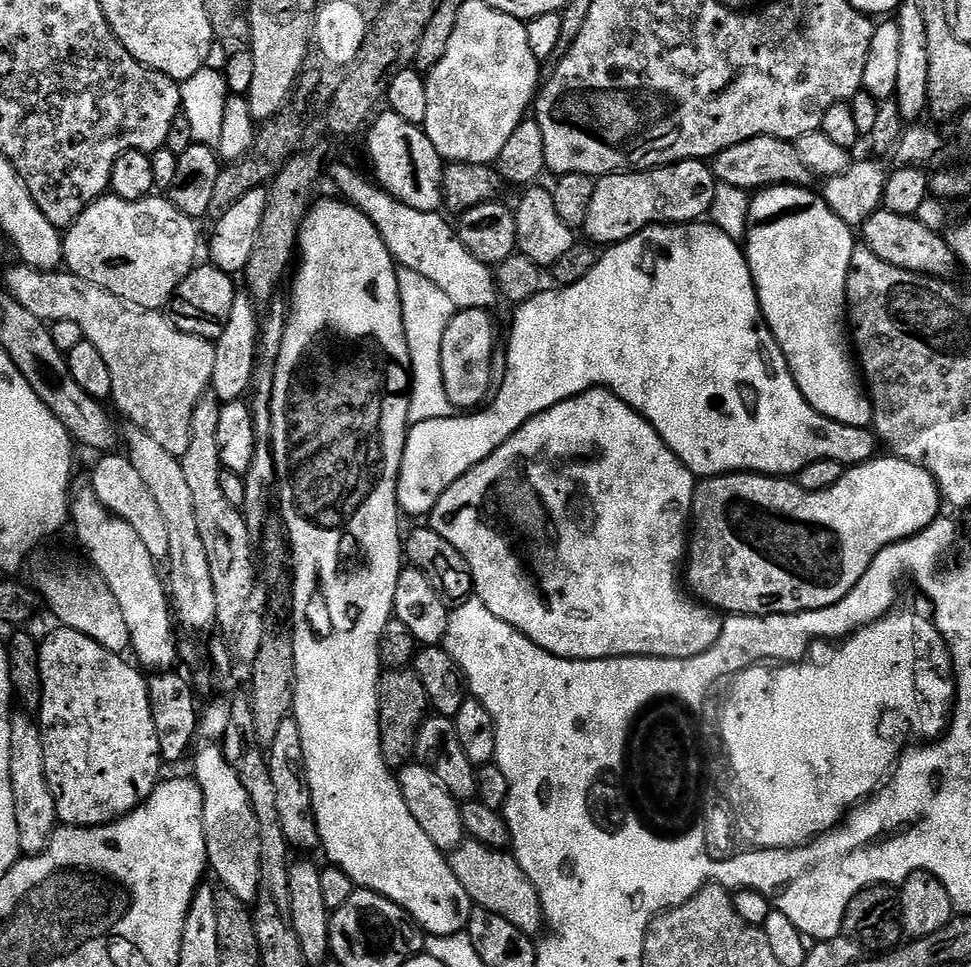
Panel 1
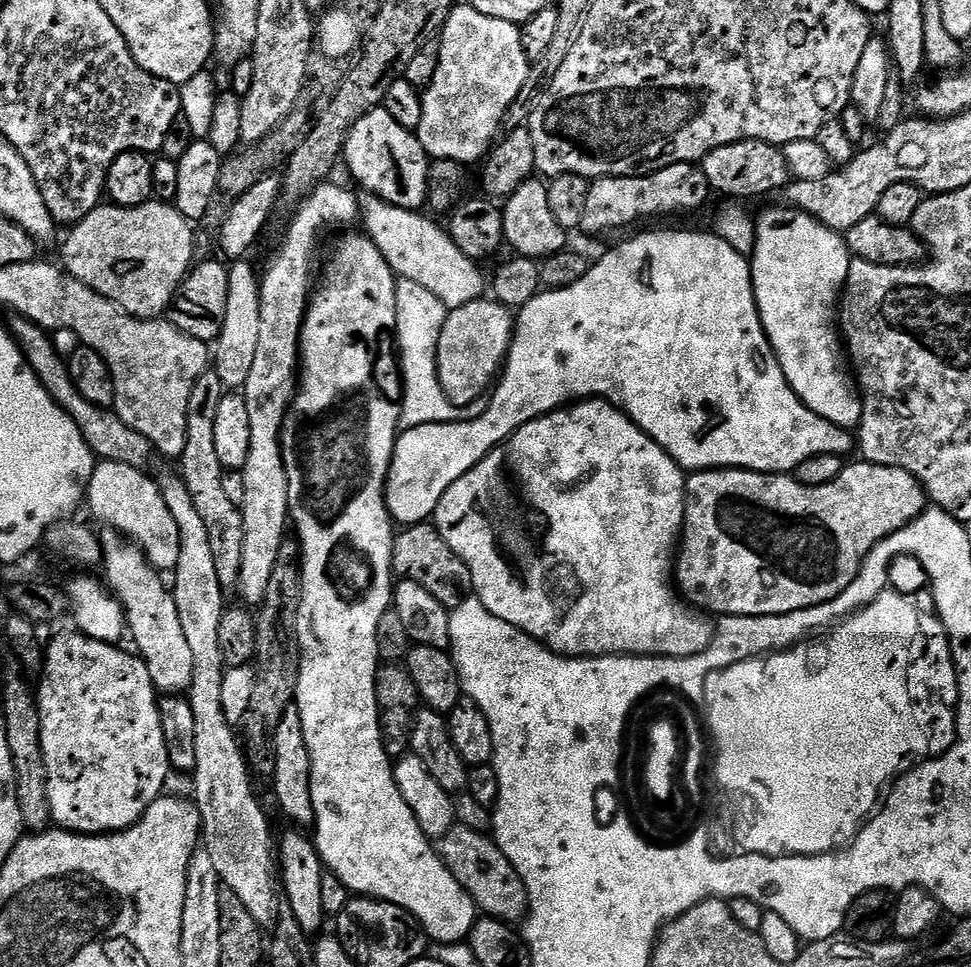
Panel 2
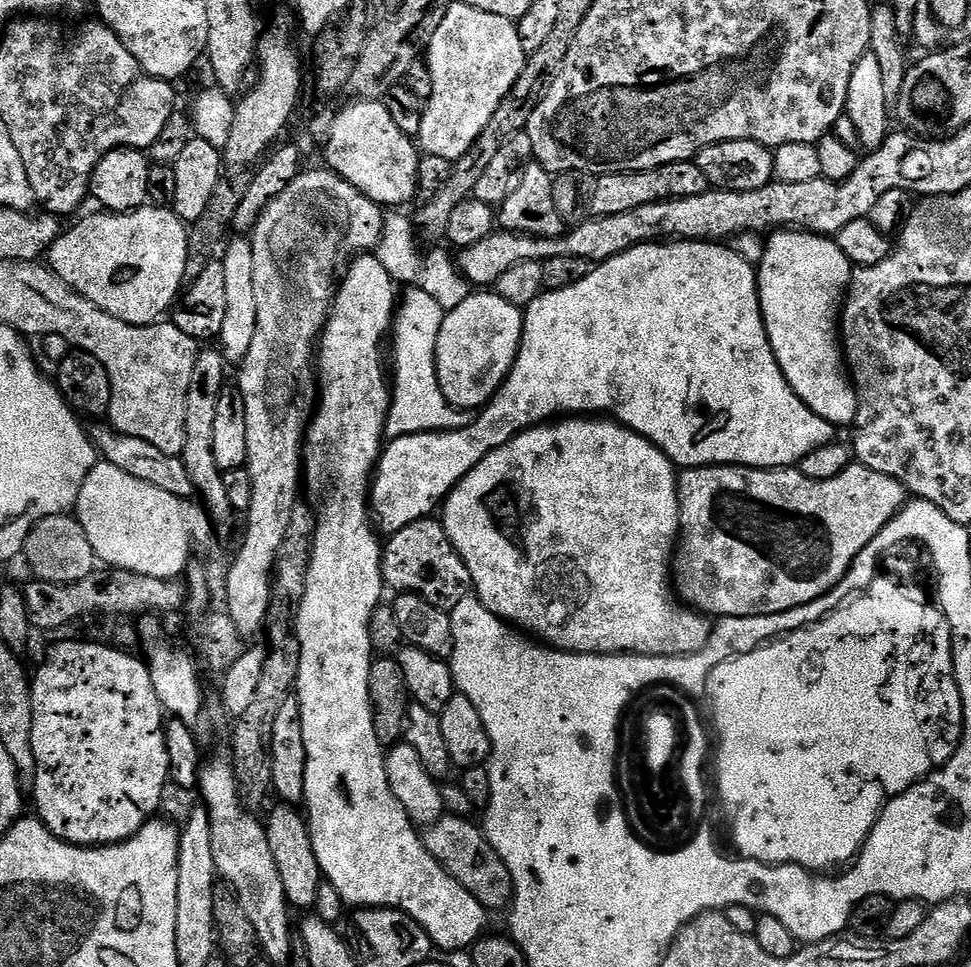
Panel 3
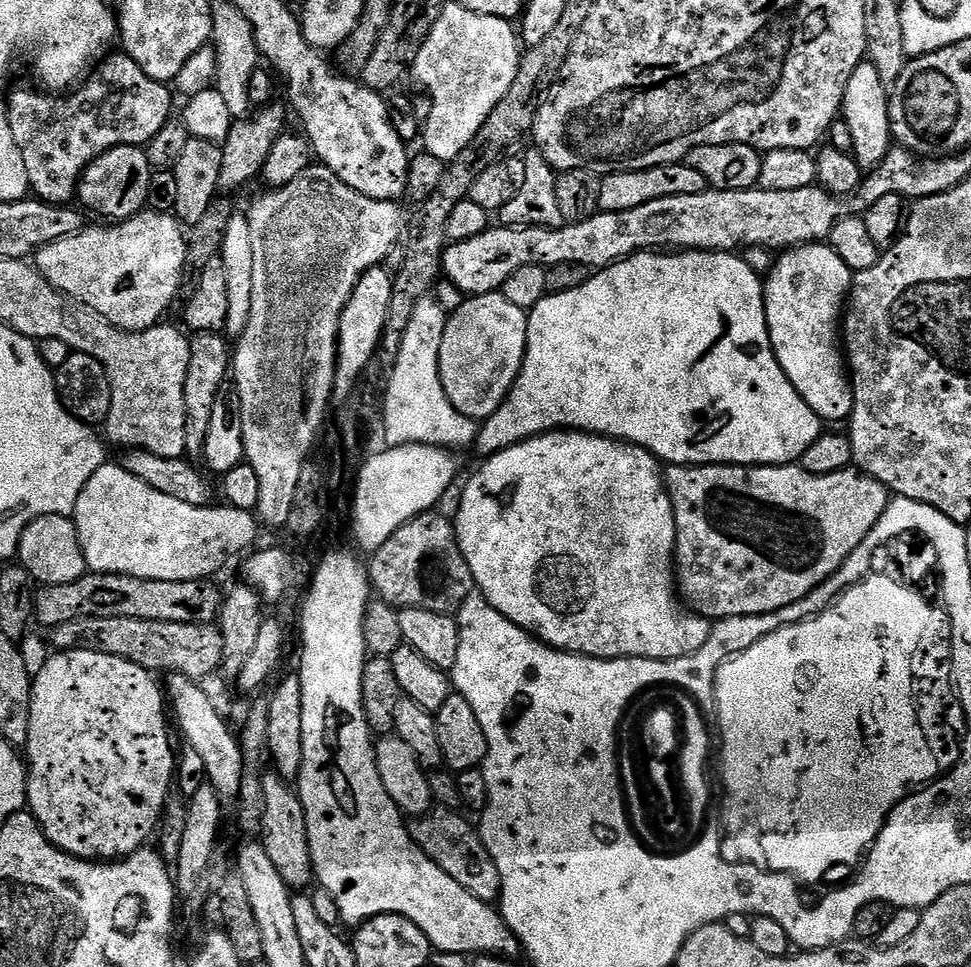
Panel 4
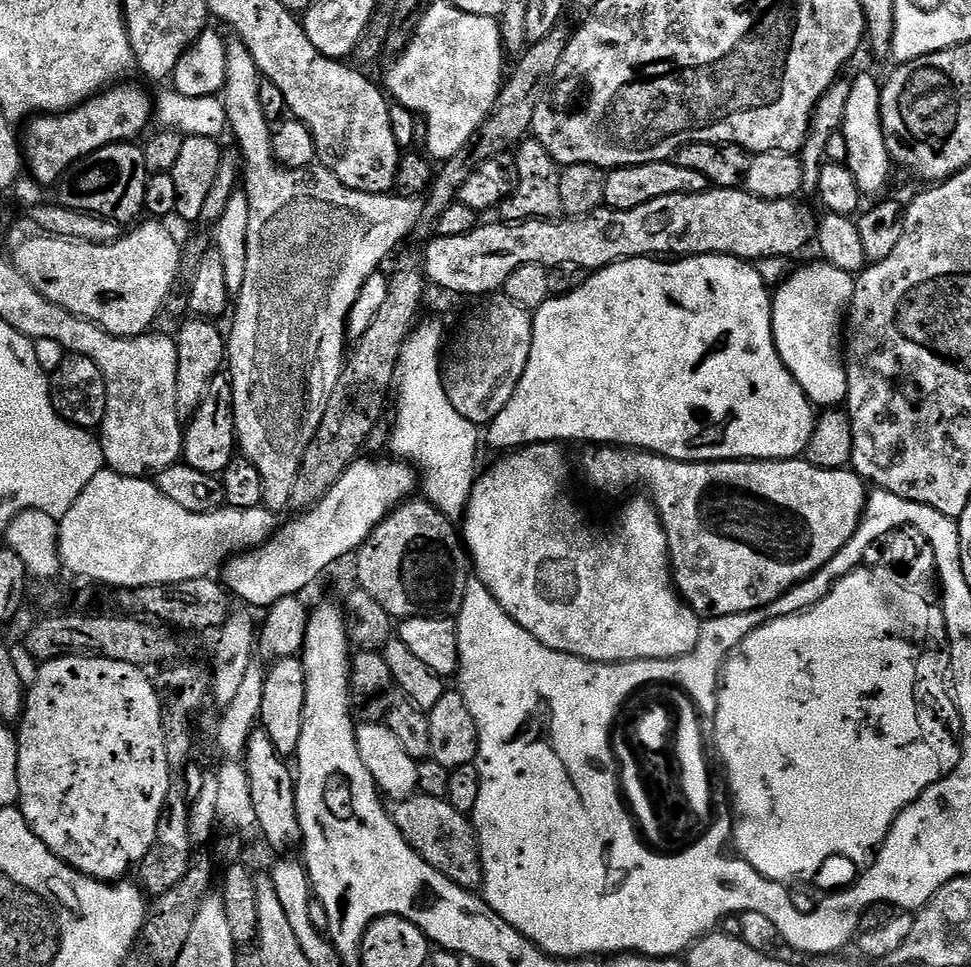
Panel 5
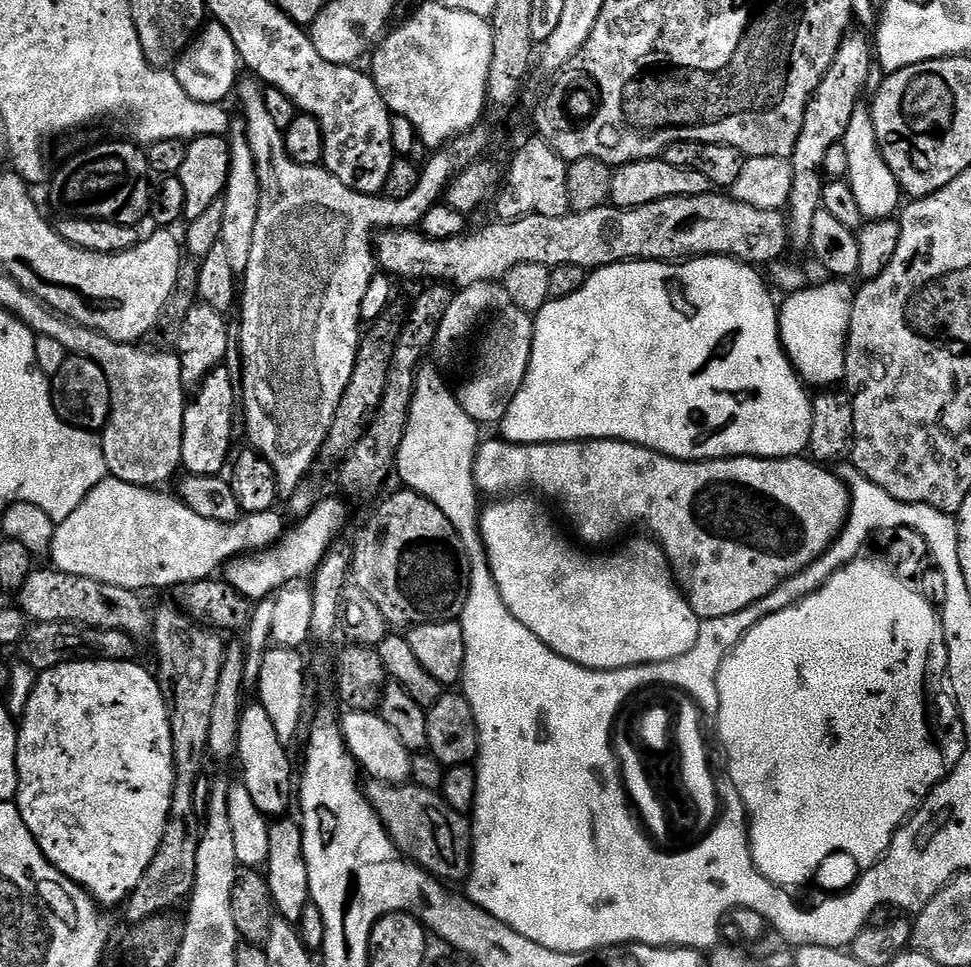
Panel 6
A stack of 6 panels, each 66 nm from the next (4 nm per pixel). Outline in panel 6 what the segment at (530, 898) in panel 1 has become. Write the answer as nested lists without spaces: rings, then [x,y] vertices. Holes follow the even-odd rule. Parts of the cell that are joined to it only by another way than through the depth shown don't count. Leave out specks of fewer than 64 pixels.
[[[379,782],[369,785],[366,795],[372,809],[403,856],[441,881],[467,881],[472,870],[472,825],[461,813],[450,810],[439,792],[422,790],[411,782],[403,786]]]

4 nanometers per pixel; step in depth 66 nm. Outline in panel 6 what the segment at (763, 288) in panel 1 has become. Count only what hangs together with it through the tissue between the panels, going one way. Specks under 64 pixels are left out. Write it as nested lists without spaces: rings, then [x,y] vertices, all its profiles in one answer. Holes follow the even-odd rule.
[[[836,278],[832,284],[820,284],[817,288],[807,286],[800,292],[792,295],[785,295],[778,308],[780,318],[780,342],[788,354],[792,367],[800,373],[801,380],[805,385],[813,386],[820,390],[828,390],[833,386],[839,385],[844,380],[844,367],[846,358],[844,351],[848,345],[848,331],[850,330],[850,314],[852,313],[852,297],[854,295],[853,285],[845,282],[843,279]]]

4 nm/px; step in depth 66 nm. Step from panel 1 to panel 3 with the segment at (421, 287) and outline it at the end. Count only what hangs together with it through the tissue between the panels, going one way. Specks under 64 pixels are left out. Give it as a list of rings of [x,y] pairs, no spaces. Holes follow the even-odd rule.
[[[409,287],[405,292],[394,313],[396,380],[394,376],[387,435],[395,438],[413,436],[419,432],[451,432],[458,428],[467,428],[474,419],[473,413],[446,402],[436,377],[438,330],[442,330],[445,310],[425,290]]]

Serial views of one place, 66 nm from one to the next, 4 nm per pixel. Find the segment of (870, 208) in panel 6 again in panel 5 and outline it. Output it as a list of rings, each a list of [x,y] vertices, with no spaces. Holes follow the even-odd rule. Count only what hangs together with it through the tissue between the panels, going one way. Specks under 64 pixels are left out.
[[[856,76],[850,80],[850,99],[846,102],[846,118],[843,133],[848,151],[847,166],[854,174],[861,193],[865,197],[879,197],[888,184],[888,175],[894,171],[892,155],[886,150],[886,138],[882,134],[882,84],[872,76]]]

